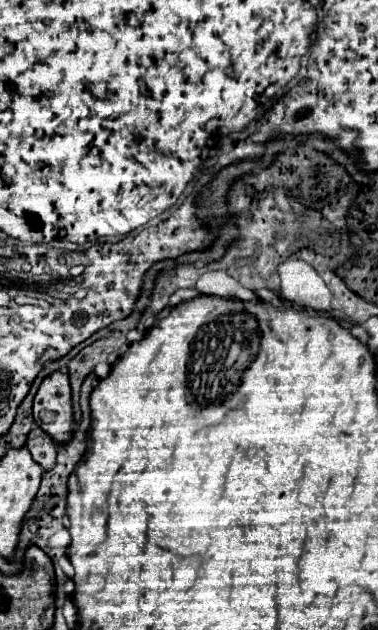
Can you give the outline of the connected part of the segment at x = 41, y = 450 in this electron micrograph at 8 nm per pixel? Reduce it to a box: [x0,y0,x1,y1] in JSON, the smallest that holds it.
[26,426,56,470]

